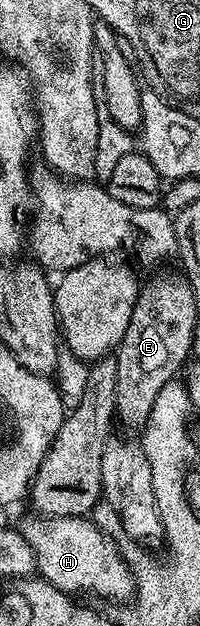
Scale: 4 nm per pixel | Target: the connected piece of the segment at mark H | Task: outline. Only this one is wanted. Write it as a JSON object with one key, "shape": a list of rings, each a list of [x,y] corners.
{"shape":[[[32,517],[18,527],[24,540],[34,549],[39,578],[60,591],[79,596],[79,591],[89,591],[100,599],[113,599],[116,605],[124,605],[136,594],[136,577],[128,568],[121,548],[111,534],[105,533],[88,517],[53,519]]]}

